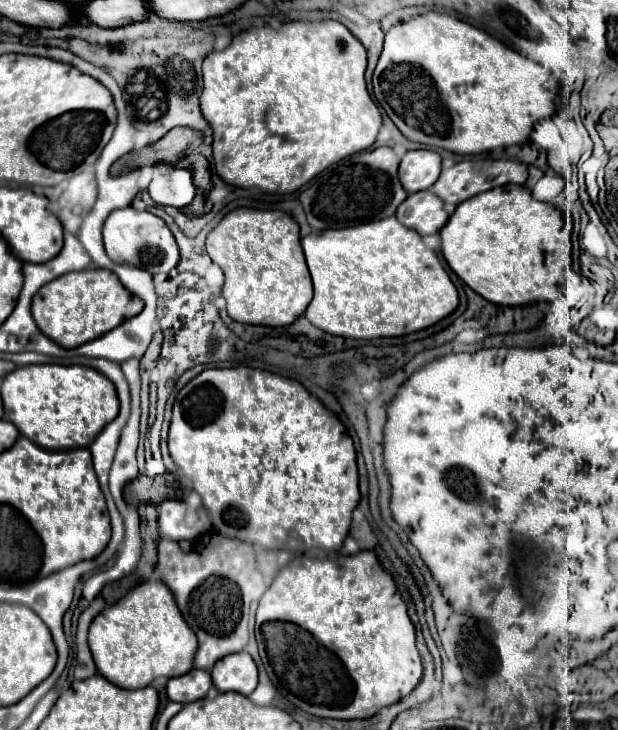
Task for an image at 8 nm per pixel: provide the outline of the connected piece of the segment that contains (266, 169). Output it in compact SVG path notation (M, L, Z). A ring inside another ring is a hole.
M289 21L283 23L279 29L271 27L251 27L247 31L241 31L233 37L231 45L225 47L221 53L213 51L203 61L203 93L201 93L201 111L205 119L209 119L213 127L213 159L215 159L215 171L225 183L231 183L235 187L259 187L269 193L291 193L305 185L309 179L313 179L317 173L321 173L331 163L365 151L375 143L375 137L381 129L381 113L377 105L373 103L367 85L365 85L365 67L367 67L367 55L361 41L357 41L351 31L339 23L339 21L323 21L323 23L305 23L305 21Z

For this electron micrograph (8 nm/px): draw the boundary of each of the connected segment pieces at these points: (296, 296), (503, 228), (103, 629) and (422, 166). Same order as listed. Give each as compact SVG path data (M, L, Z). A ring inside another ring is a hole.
M233 209L227 213L219 225L207 235L207 253L225 273L223 297L227 301L227 313L231 319L249 325L289 325L293 323L309 305L313 297L313 285L309 279L309 269L301 249L301 235L297 221L283 211L259 211L259 209Z
M521 185L495 187L457 205L455 213L441 229L441 253L457 277L487 301L511 307L541 303L543 299L549 299L549 291L553 291L553 287L549 287L549 267L537 267L537 263L541 263L541 251L549 255L549 247L561 239L561 215L561 209L553 203L533 199Z
M159 579L139 583L115 605L103 609L89 627L88 643L97 671L117 687L129 689L145 687L157 677L185 675L197 651L197 637L177 609L171 589Z
M407 151L399 163L399 181L407 193L429 189L441 173L441 157L435 151Z

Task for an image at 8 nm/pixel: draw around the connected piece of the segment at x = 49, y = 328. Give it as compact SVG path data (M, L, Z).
M85 269L65 273L37 291L33 297L33 319L37 327L55 343L65 349L79 347L93 341L107 331L121 325L125 319L137 315L143 309L143 301L129 293L117 275L107 269Z

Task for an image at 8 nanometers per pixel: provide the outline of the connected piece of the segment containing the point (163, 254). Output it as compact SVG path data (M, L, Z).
M133 207L113 211L103 225L103 241L105 241L107 255L113 261L135 265L153 275L169 273L179 263L179 247L171 235L169 227L165 225L165 221L161 217L151 215L147 211L135 211Z

